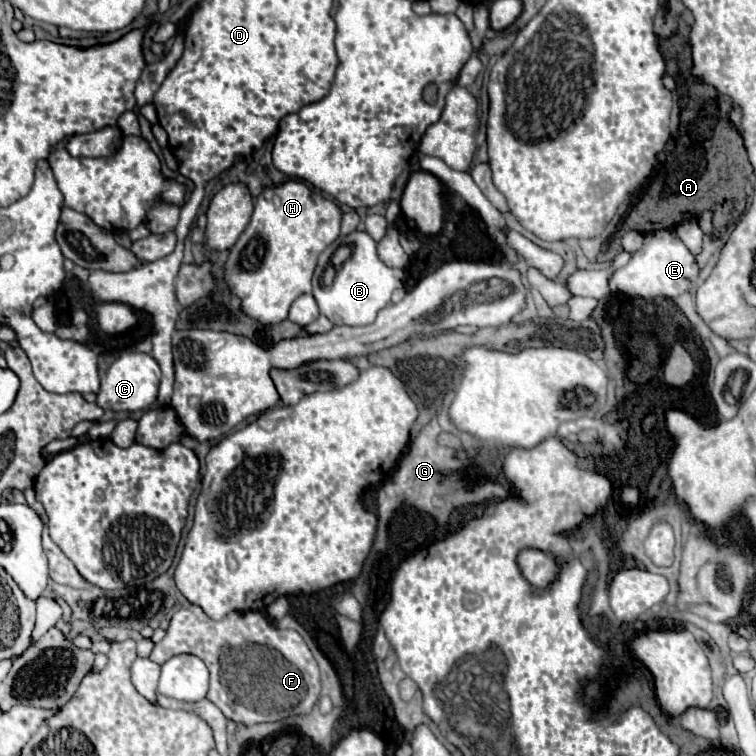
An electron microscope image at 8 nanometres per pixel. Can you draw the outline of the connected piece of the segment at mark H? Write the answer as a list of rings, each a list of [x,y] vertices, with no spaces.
[[[287,180],[279,186],[267,186],[257,202],[255,202],[255,212],[251,216],[251,222],[247,224],[245,232],[239,236],[235,246],[231,248],[229,260],[225,264],[225,282],[231,288],[235,296],[241,298],[243,312],[261,324],[277,324],[287,318],[287,310],[291,302],[305,292],[311,292],[311,276],[317,266],[317,256],[337,240],[339,230],[341,230],[341,218],[343,212],[341,208],[323,198],[317,190],[309,188],[303,182],[297,180]]]

